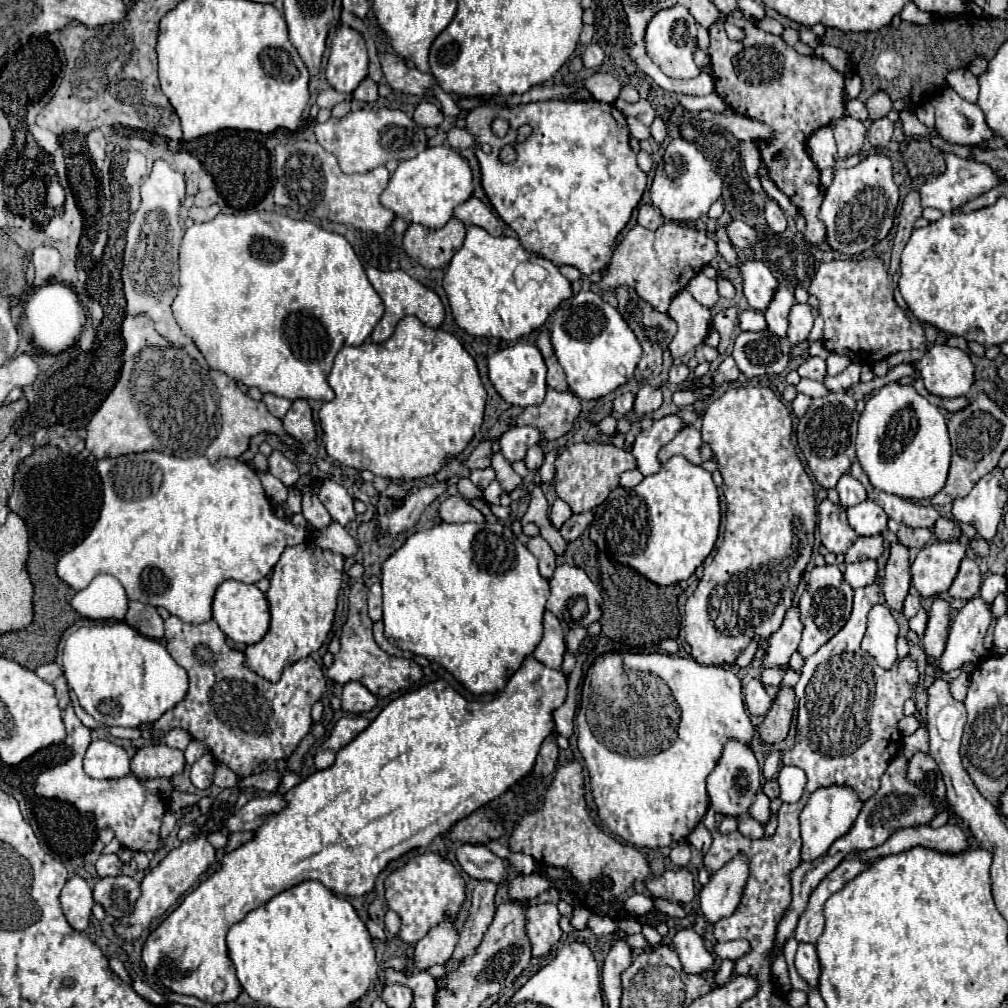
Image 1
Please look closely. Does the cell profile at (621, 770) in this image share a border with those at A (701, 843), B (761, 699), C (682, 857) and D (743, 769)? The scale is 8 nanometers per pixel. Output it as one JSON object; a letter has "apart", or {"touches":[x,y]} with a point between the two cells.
{"A":{"touches":[693,829]},"B":{"touches":[744,701]},"C":{"touches":[677,842]},"D":{"touches":[715,765]}}

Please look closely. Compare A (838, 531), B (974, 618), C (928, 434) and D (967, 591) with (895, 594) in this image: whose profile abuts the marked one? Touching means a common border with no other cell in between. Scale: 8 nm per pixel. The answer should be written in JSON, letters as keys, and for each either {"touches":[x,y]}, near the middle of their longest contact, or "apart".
{"A":"apart","B":"apart","C":"apart","D":"apart"}

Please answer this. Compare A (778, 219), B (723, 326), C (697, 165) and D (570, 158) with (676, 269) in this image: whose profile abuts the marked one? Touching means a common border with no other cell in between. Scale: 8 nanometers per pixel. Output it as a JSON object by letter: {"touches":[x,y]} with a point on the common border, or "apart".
{"A":"apart","B":"apart","C":{"touches":[675,222]},"D":{"touches":[611,257]}}

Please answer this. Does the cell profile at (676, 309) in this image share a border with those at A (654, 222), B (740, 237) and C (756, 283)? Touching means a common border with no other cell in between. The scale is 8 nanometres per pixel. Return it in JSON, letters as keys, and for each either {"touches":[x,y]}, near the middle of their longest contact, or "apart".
{"A":"apart","B":"apart","C":"apart"}

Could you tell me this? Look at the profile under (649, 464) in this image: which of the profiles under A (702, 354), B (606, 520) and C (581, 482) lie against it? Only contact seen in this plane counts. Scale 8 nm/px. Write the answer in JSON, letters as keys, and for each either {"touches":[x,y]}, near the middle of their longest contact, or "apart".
{"A":"apart","B":{"touches":[655,473]},"C":{"touches":[633,456]}}

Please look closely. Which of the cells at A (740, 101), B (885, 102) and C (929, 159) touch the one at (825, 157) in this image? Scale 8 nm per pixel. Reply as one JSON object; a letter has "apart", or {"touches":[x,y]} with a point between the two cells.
{"A":{"touches":[811,158]},"B":"apart","C":"apart"}

